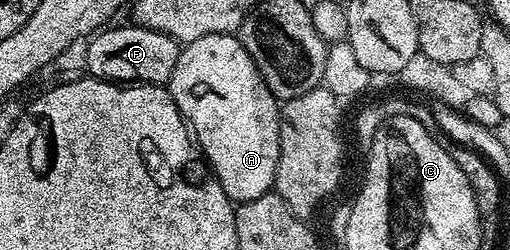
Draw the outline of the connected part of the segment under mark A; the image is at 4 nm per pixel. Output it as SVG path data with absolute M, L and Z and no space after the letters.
M235 34L207 35L198 37L198 41L193 43L183 44L178 65L174 65L174 73L166 86L194 136L200 154L233 204L254 201L254 197L262 197L273 190L280 156L280 107L262 73L258 73L250 53L246 53Z

